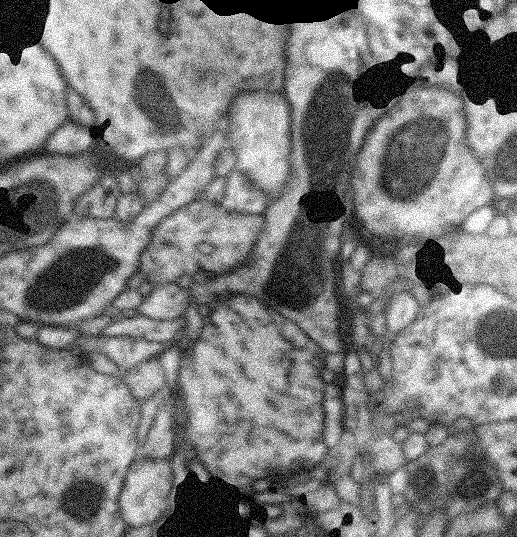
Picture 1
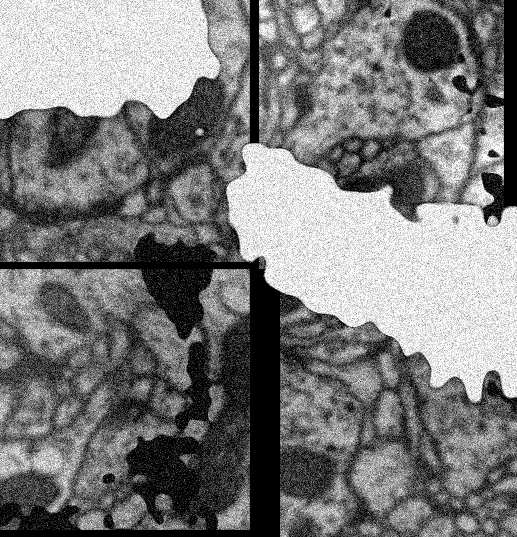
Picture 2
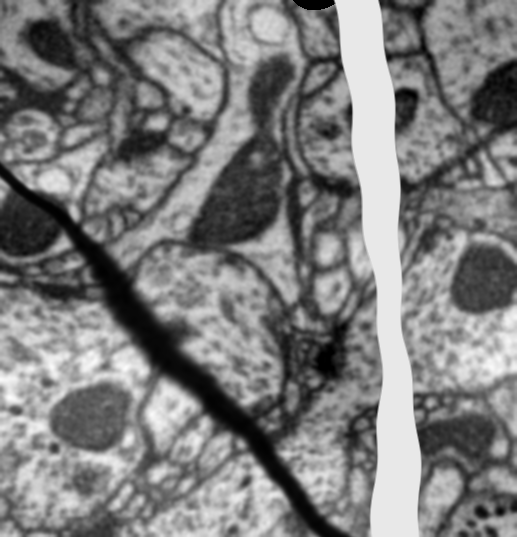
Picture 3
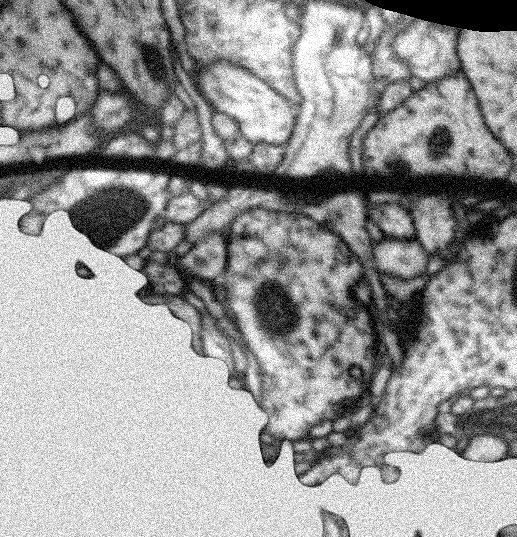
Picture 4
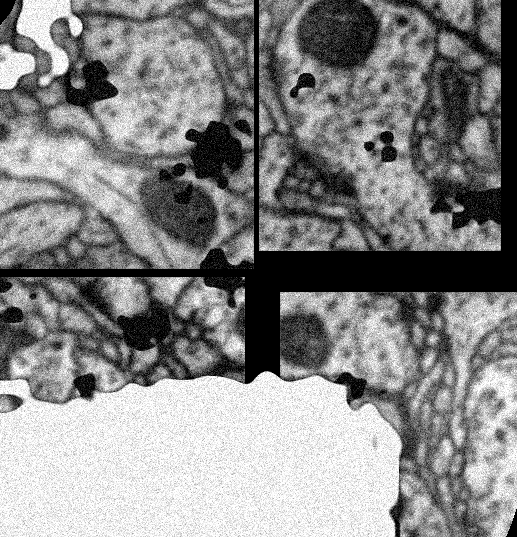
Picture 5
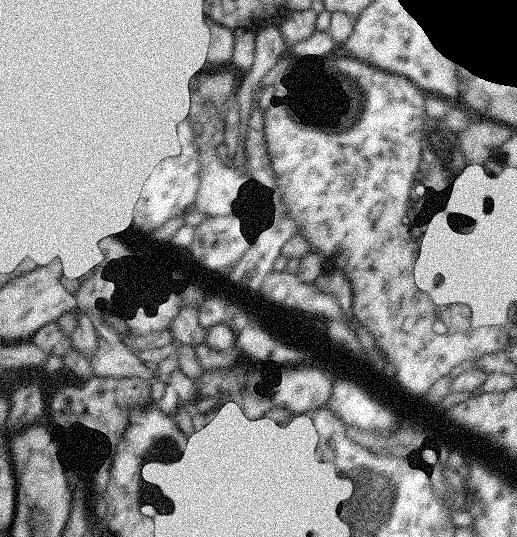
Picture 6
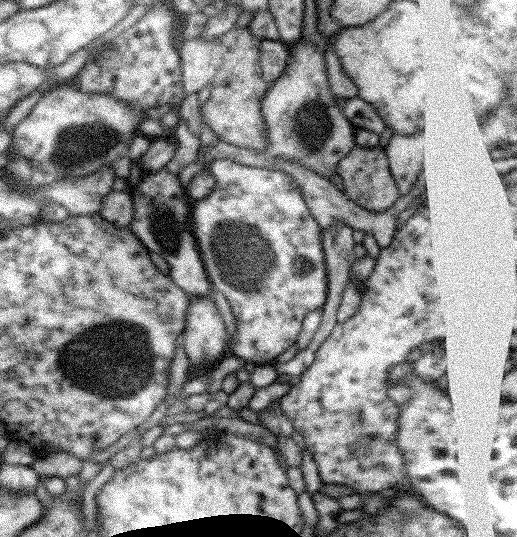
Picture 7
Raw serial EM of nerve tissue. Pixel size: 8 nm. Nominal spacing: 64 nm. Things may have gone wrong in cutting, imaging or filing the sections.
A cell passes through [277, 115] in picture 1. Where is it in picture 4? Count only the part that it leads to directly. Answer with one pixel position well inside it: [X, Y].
[266, 120]

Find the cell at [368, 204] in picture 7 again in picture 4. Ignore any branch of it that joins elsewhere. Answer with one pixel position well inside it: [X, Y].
[398, 221]

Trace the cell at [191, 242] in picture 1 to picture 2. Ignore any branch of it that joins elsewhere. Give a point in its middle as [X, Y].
[132, 431]

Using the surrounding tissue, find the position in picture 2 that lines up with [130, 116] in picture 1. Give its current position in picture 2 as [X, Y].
[48, 328]

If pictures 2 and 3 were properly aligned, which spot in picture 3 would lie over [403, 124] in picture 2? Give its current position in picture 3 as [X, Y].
[458, 373]

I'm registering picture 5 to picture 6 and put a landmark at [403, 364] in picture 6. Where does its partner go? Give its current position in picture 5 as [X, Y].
[451, 316]

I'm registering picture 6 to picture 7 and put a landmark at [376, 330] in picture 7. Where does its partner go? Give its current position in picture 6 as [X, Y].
[376, 258]

